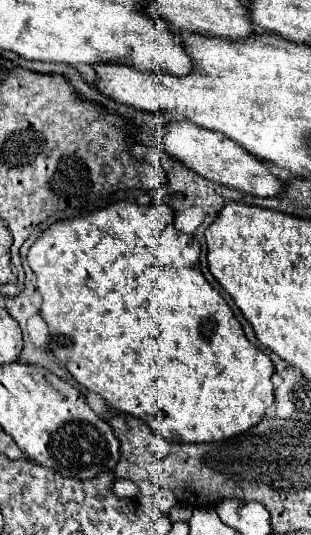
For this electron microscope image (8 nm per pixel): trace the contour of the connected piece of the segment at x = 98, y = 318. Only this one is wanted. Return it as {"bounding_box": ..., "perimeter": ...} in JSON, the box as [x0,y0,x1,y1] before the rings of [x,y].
{"bounding_box":[28,200,274,442],"perimeter":[[[118,200],[104,208],[86,212],[82,216],[54,222],[32,244],[28,252],[28,264],[36,274],[36,288],[42,294],[40,316],[48,324],[48,350],[54,354],[54,358],[72,374],[72,378],[78,384],[102,396],[108,406],[124,414],[144,418],[166,440],[176,440],[176,442],[228,440],[240,432],[246,432],[254,424],[258,424],[266,408],[274,404],[274,392],[272,392],[272,382],[270,382],[272,372],[274,372],[272,360],[264,352],[260,352],[254,344],[248,342],[240,322],[234,318],[224,298],[208,284],[209,282],[206,282],[200,270],[198,254],[201,253],[201,246],[198,243],[199,241],[194,236],[182,234],[174,228],[174,210],[166,203],[156,202],[144,208],[128,200]]]}

